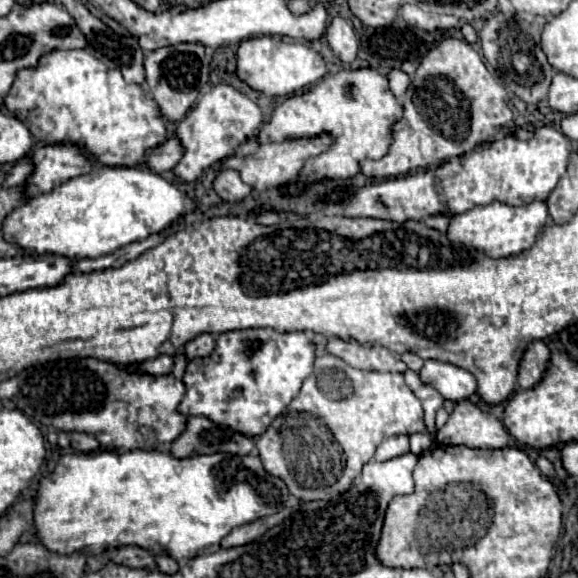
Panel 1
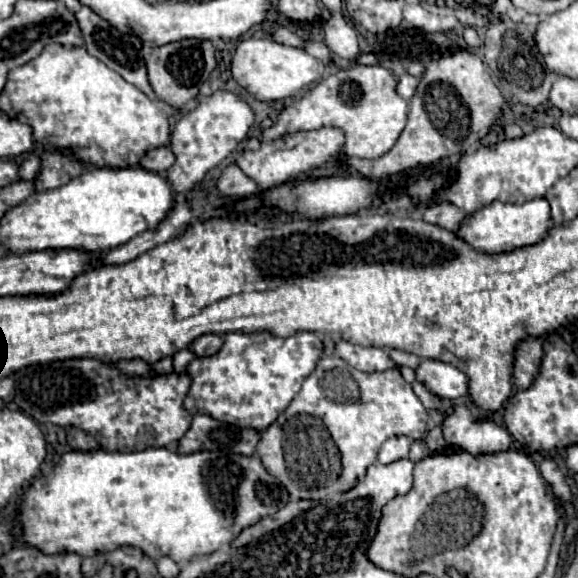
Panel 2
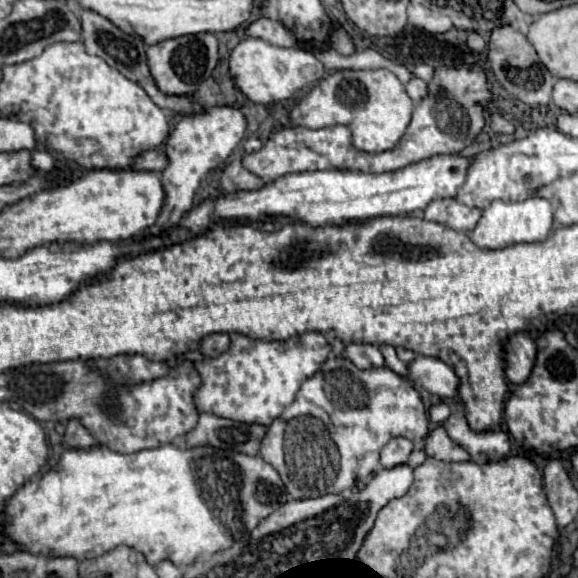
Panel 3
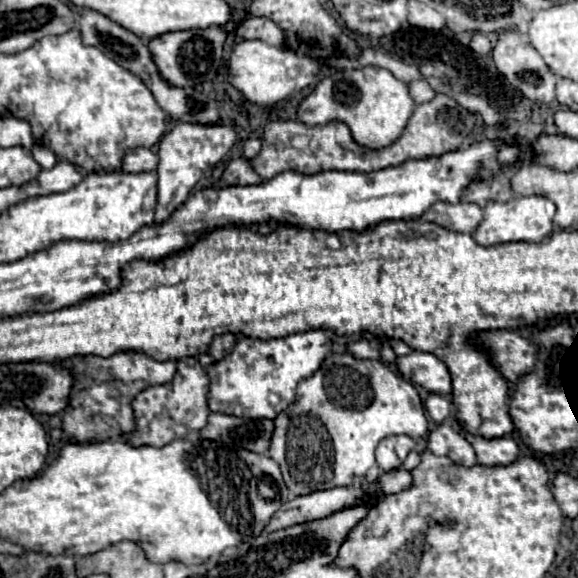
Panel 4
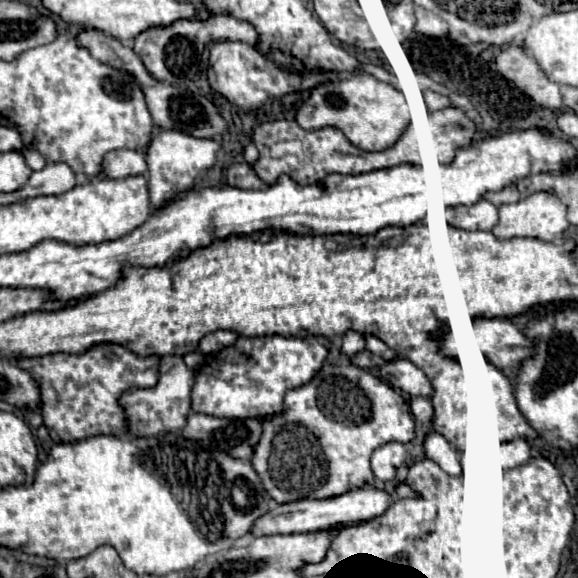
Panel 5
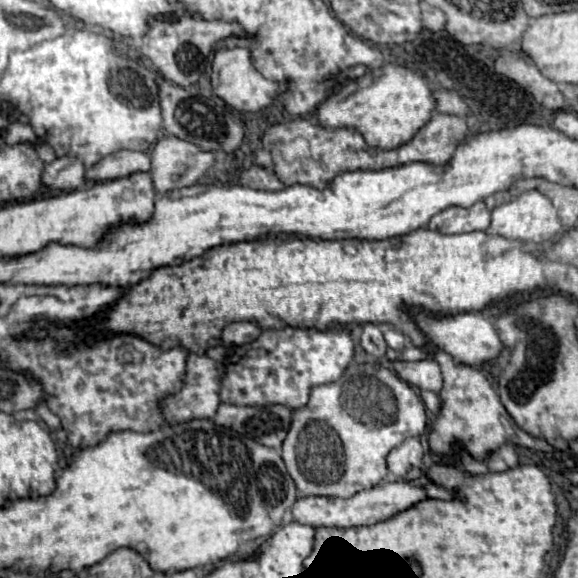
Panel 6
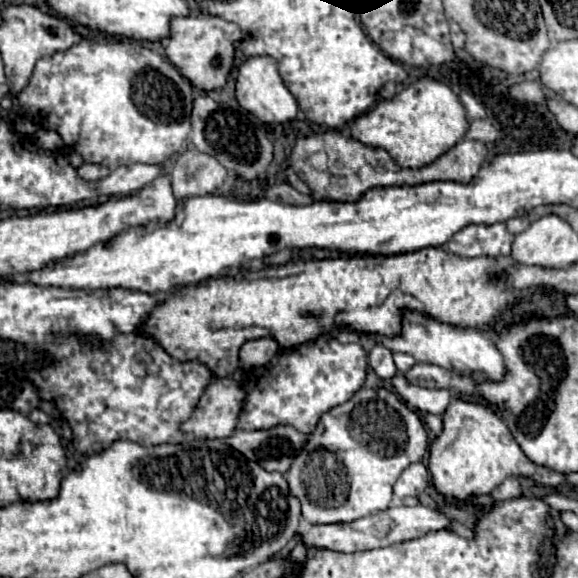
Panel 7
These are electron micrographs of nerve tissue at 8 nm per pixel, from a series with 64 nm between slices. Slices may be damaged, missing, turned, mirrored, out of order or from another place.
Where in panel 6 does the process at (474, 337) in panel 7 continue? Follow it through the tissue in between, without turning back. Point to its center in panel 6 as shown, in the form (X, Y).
(471, 338)

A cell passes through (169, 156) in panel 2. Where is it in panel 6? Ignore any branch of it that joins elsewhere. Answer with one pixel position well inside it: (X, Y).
(124, 163)

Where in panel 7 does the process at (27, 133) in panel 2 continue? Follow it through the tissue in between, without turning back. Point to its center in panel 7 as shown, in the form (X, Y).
(48, 140)

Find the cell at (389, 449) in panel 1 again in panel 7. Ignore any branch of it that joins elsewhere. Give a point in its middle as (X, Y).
(414, 482)

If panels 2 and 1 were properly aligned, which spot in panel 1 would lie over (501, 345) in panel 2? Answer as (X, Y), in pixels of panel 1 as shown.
(501, 345)

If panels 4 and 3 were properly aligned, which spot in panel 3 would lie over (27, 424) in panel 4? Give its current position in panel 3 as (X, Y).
(29, 427)

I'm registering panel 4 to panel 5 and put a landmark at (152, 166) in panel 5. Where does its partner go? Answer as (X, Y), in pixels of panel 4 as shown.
(159, 162)

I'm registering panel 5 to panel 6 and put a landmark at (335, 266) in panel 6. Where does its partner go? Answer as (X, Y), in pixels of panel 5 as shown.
(324, 265)

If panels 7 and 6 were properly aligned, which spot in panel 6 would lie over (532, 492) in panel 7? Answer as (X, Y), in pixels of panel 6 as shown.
(529, 463)

